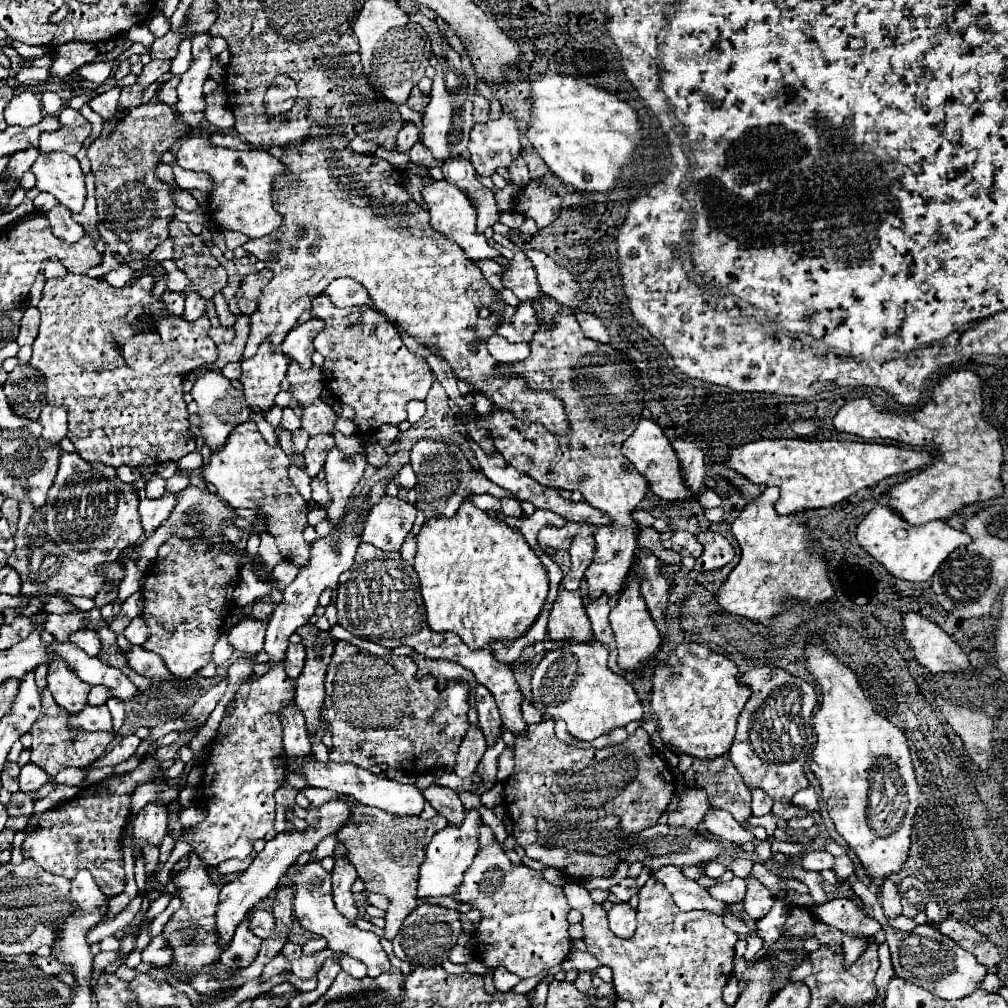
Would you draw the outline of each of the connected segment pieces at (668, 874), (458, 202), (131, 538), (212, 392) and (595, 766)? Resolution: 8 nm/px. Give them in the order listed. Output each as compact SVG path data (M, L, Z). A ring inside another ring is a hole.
M665 866L661 870L653 870L651 876L665 884L667 890L671 892L675 904L679 906L679 910L689 912L689 910L709 910L715 914L735 914L735 916L743 916L743 912L731 912L723 902L713 900L709 894L705 894L705 888L699 886L695 880L689 880L681 874L679 868L673 866Z
M439 180L439 182L431 182L429 186L425 186L421 190L421 196L427 204L427 210L431 214L431 226L435 230L439 230L441 234L445 234L449 240L453 240L457 246L461 246L461 250L467 254L469 260L483 260L483 258L495 258L499 256L499 252L495 248L489 246L487 238L483 234L475 232L475 208L471 206L469 198L453 184Z
M77 452L61 454L61 464L57 478L47 494L47 502L43 506L25 504L19 502L19 524L15 532L15 550L7 562L17 574L21 576L23 588L21 594L27 596L49 596L49 594L75 594L75 596L87 596L95 598L95 594L103 588L105 578L101 576L99 568L103 564L115 562L119 554L135 544L139 544L143 536L143 526L137 512L139 496L137 488L133 484L125 484L117 478L117 472L113 466L101 464L101 462L85 462ZM87 552L87 562L77 562Z
M205 372L201 378L195 380L191 388L191 396L199 406L199 416L201 416L201 438L209 446L209 450L219 450L225 444L225 438L235 426L249 420L249 406L245 402L245 396L239 388L231 384L221 372Z
M543 720L527 728L527 736L517 736L515 742L515 770L505 782L505 804L513 820L513 836L527 856L545 866L561 870L575 882L589 876L613 876L619 864L615 854L593 856L585 852L571 852L567 848L547 848L537 842L537 818L547 818L555 824L597 820L609 814L621 818L625 834L641 832L655 826L667 810L675 794L675 782L669 764L651 746L649 734L639 726L623 742L601 748L581 750L561 742L555 736L553 720Z

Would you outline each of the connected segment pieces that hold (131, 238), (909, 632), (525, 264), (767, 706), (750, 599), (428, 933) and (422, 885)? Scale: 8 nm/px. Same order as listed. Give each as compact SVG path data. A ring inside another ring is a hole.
M153 98L149 104L129 110L109 138L97 138L87 150L95 176L99 222L129 246L133 260L143 260L169 236L167 224L175 202L171 202L171 188L155 178L155 168L161 162L161 154L171 150L187 130L171 106Z
M903 614L903 636L909 640L915 660L929 672L965 670L969 666L963 650L931 620L915 614Z
M513 248L513 258L503 266L503 286L509 288L519 300L533 302L541 290L537 286L537 276L531 260L525 256L521 248Z
M773 666L751 668L739 678L739 682L749 686L753 694L737 718L737 734L729 758L743 776L747 788L761 788L771 800L791 804L793 796L801 788L809 786L803 768L809 760L813 744L817 742L811 724L817 694L803 678L791 676Z
M765 488L757 502L745 506L733 522L733 536L741 546L741 560L715 592L715 600L725 612L759 624L771 624L791 608L791 600L815 606L833 598L821 546L807 536L805 526L793 522L795 514L779 516L775 512L773 504L777 498L777 488Z
M419 904L403 922L401 930L393 938L393 950L395 956L411 962L413 966L437 966L447 960L449 950L457 944L457 936L461 934L461 922L459 922L459 912L455 910L445 910L441 906L431 906L431 904ZM407 948L407 954L403 954Z
M465 810L465 818L459 826L449 824L443 832L437 832L427 846L427 858L421 866L421 878L417 888L417 900L429 902L433 898L457 898L457 886L465 870L471 866L477 848L479 848L479 824L481 814L479 810Z

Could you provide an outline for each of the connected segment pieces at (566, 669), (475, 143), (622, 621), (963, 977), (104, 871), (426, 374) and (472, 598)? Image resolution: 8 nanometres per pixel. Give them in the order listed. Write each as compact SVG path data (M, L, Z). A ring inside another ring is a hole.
M597 640L565 644L545 654L533 672L533 706L545 712L547 718L563 720L575 738L587 742L613 728L641 720L643 708L633 686L625 678L609 672L607 656L609 648Z
M503 112L499 120L477 124L471 130L469 152L471 164L479 176L493 176L501 166L509 168L523 152L515 120Z
M631 572L623 590L621 590L621 594L619 594L619 600L617 600L615 608L609 614L609 622L611 622L611 628L615 632L617 650L619 650L619 666L623 670L631 670L641 660L647 660L661 644L661 634L659 634L657 626L653 624L653 618L651 618L651 614L645 606L645 600L643 600L639 588L641 588L641 578L635 572Z
M881 918L881 926L885 930L885 942L891 950L891 964L895 976L911 984L917 984L943 1000L957 1000L971 994L973 990L979 990L981 976L987 974L987 968L981 966L973 958L973 954L955 946L955 942L949 936L933 930L929 924L917 926L913 932L901 932L889 926L885 918Z
M169 732L167 736L159 738L145 754L141 764L125 776L111 776L99 784L91 784L87 788L81 788L75 798L67 800L61 808L53 808L43 812L39 818L29 818L25 832L27 838L23 842L23 858L33 858L43 870L51 874L59 874L65 878L75 878L77 870L85 868L95 878L97 886L103 894L109 898L121 894L125 890L125 862L123 862L123 834L127 828L127 818L131 816L131 794L139 784L163 780L167 782L167 776L163 770L157 770L155 752L161 746L173 744L179 740L179 732Z
M320 293L312 302L311 318L319 318L325 322L325 330L323 330L321 334L317 334L315 340L313 340L315 350L321 352L321 354L325 356L325 364L323 364L323 384L325 384L325 388L329 390L329 394L331 394L333 398L337 398L339 402L343 402L343 404L347 404L347 406L351 406L351 408L355 410L353 424L357 426L357 432L359 432L359 434L371 434L371 432L375 432L381 424L401 424L403 420L407 420L407 410L405 410L407 402L411 402L411 400L425 400L425 398L427 398L427 392L429 392L429 388L431 388L431 384L433 384L433 372L429 370L425 358L413 354L413 352L403 344L403 340L401 340L397 328L395 328L385 316L381 316L379 312L375 312L375 310L367 308L367 306L361 306L361 308L345 308L345 310L341 310L341 308L336 307L327 296Z
M469 500L461 504L453 518L431 518L423 524L417 534L413 568L419 576L429 628L433 632L455 632L471 650L479 650L495 640L511 646L509 642L521 638L535 624L549 592L547 572L527 546L525 538L515 528L509 528L501 520L475 508Z

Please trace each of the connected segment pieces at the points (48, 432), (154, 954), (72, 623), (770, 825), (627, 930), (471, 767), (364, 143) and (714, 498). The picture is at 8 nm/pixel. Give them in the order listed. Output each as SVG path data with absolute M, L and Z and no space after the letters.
M45 406L39 418L43 426L43 440L47 444L61 444L67 436L67 414L59 406Z
M157 936L151 940L151 944L143 950L143 960L145 962L151 962L151 964L171 964L171 958L173 958L173 950L169 944L165 944L165 938L163 936Z
M71 612L71 614L49 614L45 630L55 636L57 642L69 642L69 634L79 630L83 624L83 612Z
M771 812L767 816L763 816L763 818L751 818L749 822L763 826L767 830L767 838L773 838L773 832L775 832L775 816Z
M615 904L609 910L609 928L619 938L631 938L637 928L635 910L629 904Z
M469 728L469 734L465 734L465 738L459 746L459 754L455 758L453 772L459 778L471 776L475 772L477 764L481 762L485 750L487 750L487 744L485 744L485 738L481 736L481 730L479 728Z
M355 136L351 144L353 144L353 150L359 152L359 154L373 154L375 152L373 140L363 140L361 136Z
M705 490L701 496L699 496L699 504L703 508L715 508L715 506L721 506L721 498L713 492L713 490Z

